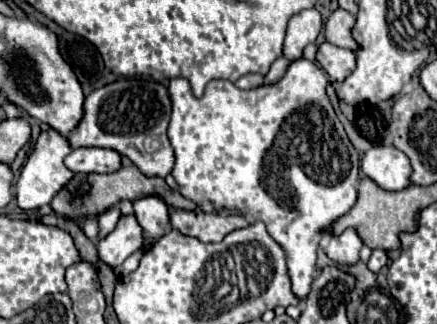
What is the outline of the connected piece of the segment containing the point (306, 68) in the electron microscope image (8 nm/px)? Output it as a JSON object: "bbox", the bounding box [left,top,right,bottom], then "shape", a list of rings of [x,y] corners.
{"bbox":[168,58,360,298],"shape":[[[304,58],[294,60],[276,84],[252,90],[240,90],[230,80],[212,80],[204,96],[196,98],[186,78],[172,78],[168,84],[172,98],[168,138],[176,154],[172,176],[178,182],[178,192],[192,200],[202,212],[226,210],[264,222],[268,234],[286,252],[292,290],[300,298],[306,298],[310,292],[316,248],[322,234],[354,206],[360,184],[358,152],[328,102],[326,84],[328,78],[324,72]]]}

